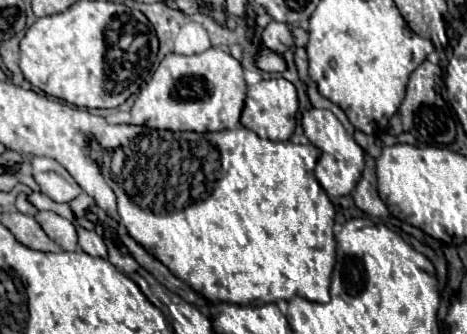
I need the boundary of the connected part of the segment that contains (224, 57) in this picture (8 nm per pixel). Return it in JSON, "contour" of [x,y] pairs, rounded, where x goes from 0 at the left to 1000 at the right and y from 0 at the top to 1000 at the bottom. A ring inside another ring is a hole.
{"contour":[[[456,138],[413,168],[358,162],[340,204],[302,251],[281,323],[281,365],[336,389],[465,395],[507,383],[525,281],[520,198],[486,150]]]}

